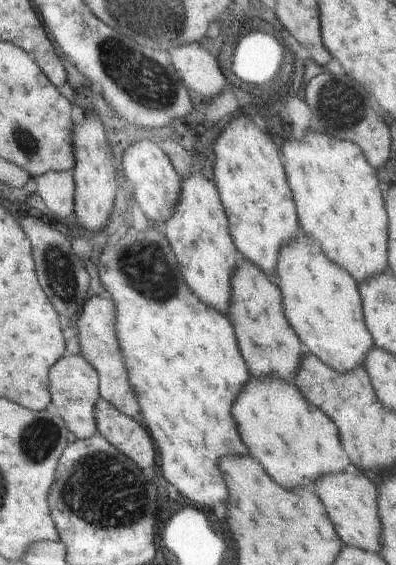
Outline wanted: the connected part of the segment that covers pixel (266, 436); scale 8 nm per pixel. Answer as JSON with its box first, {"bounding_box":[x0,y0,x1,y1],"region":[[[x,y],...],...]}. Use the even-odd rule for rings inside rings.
{"bounding_box":[237,378,349,488],"region":[[[253,378],[253,384],[249,384],[249,388],[241,392],[241,400],[237,400],[237,424],[241,424],[241,436],[245,436],[245,444],[249,444],[249,454],[261,460],[261,464],[269,468],[269,476],[273,476],[277,484],[285,484],[285,488],[311,484],[321,474],[339,472],[349,466],[337,426],[327,414],[303,398],[293,380]]]}

